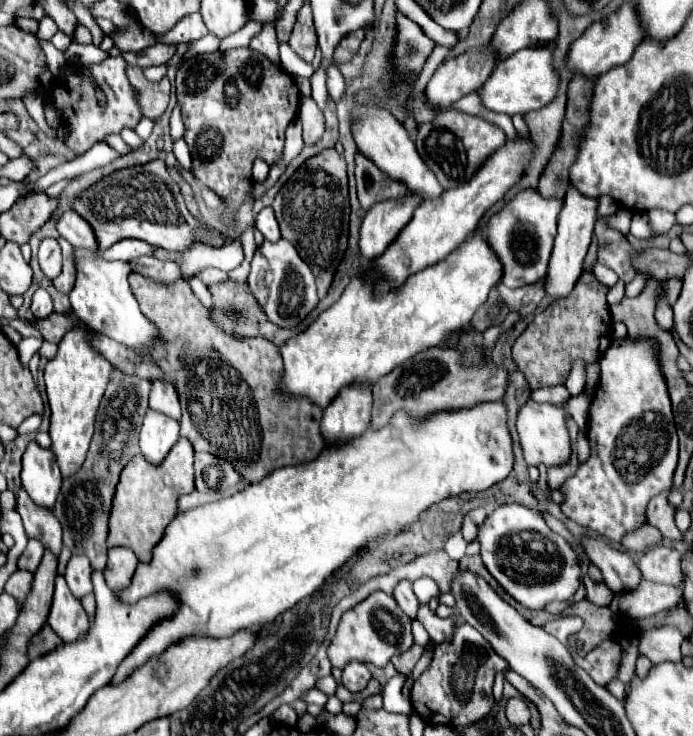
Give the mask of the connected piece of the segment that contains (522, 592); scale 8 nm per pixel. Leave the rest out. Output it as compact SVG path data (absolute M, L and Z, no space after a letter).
M504 504L490 512L478 532L478 542L488 572L524 608L540 610L548 602L570 600L580 586L582 568L574 548L552 532L542 516L522 504Z

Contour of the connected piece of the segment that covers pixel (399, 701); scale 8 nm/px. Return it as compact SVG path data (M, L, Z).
M396 674L394 678L390 678L382 690L382 700L384 700L384 710L386 712L402 712L405 708L405 714L409 714L412 710L412 704L408 698L402 696L402 684L404 684L406 676Z

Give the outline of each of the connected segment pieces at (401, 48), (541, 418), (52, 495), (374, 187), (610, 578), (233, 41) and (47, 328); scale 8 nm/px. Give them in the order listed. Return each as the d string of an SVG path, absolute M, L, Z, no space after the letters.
M396 14L396 22L398 22L398 36L396 36L394 60L398 64L398 72L400 76L416 78L436 42L432 42L422 32L422 28L404 14Z
M582 392L580 396L572 396L566 406L538 404L534 400L528 400L518 410L518 418L516 418L516 430L518 430L524 460L530 466L546 464L548 468L566 462L568 456L570 456L570 438L568 438L568 432L566 432L564 416L570 414L570 416L574 416L574 420L578 424L588 424L588 410L590 410L590 394L586 394L586 392Z
M32 440L22 456L22 486L30 498L44 508L52 508L60 490L62 474L50 448L42 448Z
M356 156L356 184L358 184L358 200L362 208L370 208L382 200L398 200L406 196L406 186L386 178L366 156Z
M582 538L588 558L602 570L606 586L614 594L634 592L642 582L642 572L638 564L624 550L612 548L600 538Z
M248 22L236 34L228 34L222 40L220 50L228 50L228 48L234 48L234 46L248 46L248 42L254 38L254 26L262 26L262 24L260 22Z
M50 314L48 318L36 322L36 328L40 328L44 340L56 342L56 344L62 340L62 336L72 326L84 326L84 324L78 322L78 318L74 318L74 314Z

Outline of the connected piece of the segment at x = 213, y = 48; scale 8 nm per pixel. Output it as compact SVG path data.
M208 33L203 38L192 43L189 50L184 54L183 61L196 55L215 53L218 50L220 42L214 34Z

